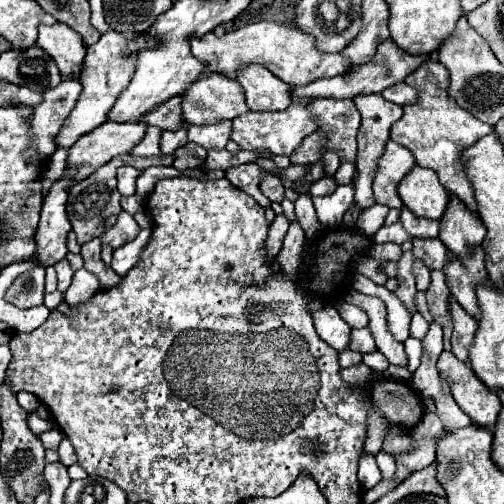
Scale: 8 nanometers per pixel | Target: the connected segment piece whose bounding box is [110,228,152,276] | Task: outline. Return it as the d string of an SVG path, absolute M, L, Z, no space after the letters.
M150 228L146 230L140 230L138 238L116 248L114 254L112 254L112 270L118 274L118 276L124 276L136 262L138 262L138 256L140 256L140 250L148 244L148 238L150 238Z

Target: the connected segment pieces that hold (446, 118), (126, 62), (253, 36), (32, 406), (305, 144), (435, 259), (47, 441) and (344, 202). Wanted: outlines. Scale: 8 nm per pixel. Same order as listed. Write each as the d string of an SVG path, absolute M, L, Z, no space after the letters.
M434 60L424 62L418 70L414 70L406 80L408 86L418 90L418 100L414 104L406 104L404 108L404 116L392 126L390 130L390 138L402 146L406 146L414 158L416 164L424 166L424 168L432 168L442 186L456 194L472 212L476 212L476 200L474 200L474 190L466 178L464 166L460 162L460 152L464 148L468 148L470 144L474 144L476 140L480 140L482 136L490 134L494 128L476 120L476 116L472 116L468 110L460 108L452 96L448 94L448 70Z
M106 32L102 38L88 46L88 54L84 58L84 72L80 74L80 84L82 84L82 94L80 100L76 102L76 108L70 112L68 120L64 120L60 132L56 134L56 146L58 148L70 148L82 134L94 130L102 122L106 122L106 116L110 108L114 106L118 94L128 86L134 68L136 68L136 56L126 56L126 44L128 36L122 36L118 32Z
M278 22L246 24L224 36L216 36L214 32L204 34L202 38L192 36L190 48L192 48L192 54L206 64L206 72L232 74L232 72L238 72L242 66L262 64L274 76L278 76L290 86L300 86L300 84L310 84L312 80L340 76L346 72L346 66L348 66L348 58L344 58L342 54L324 54L316 50L314 36Z
M18 392L18 404L20 404L26 412L34 412L34 410L40 406L38 398L36 398L34 394L30 394L30 392Z
M310 134L302 140L302 144L290 154L292 164L312 164L318 158L318 146L324 138L320 134Z
M412 238L412 254L422 260L430 270L442 270L442 266L448 260L448 250L440 240L420 240Z
M52 428L52 430L44 432L44 434L40 434L38 438L40 438L40 442L44 444L44 448L58 450L58 444L60 444L60 440L62 440L62 432L60 432L60 428Z
M356 176L352 178L350 184L338 186L336 192L330 194L330 196L312 198L314 200L314 206L316 206L318 220L324 226L324 230L332 230L332 228L338 228L342 224L344 212L354 202L354 182L356 182Z

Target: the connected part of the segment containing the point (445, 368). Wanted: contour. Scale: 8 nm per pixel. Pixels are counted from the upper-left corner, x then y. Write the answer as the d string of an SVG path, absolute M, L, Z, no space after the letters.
M442 352L438 360L438 372L448 376L450 392L458 406L472 418L474 424L494 428L498 412L502 408L498 394L488 392L480 378L472 372L472 368L460 362L452 352Z

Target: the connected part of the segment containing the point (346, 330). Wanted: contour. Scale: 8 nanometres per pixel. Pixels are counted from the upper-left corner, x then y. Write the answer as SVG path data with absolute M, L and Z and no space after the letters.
M308 300L308 312L312 312L316 334L332 348L346 350L350 340L350 326L340 318L336 308L326 300Z

